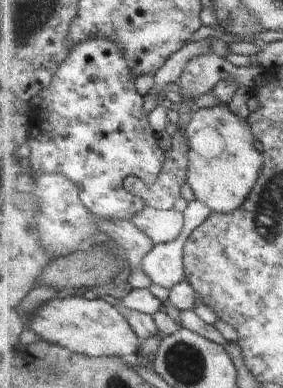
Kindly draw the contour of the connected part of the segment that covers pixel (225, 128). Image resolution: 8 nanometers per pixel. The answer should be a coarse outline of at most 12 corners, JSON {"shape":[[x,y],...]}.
{"shape":[[195,109],[188,185],[234,212],[264,167],[248,119]]}

